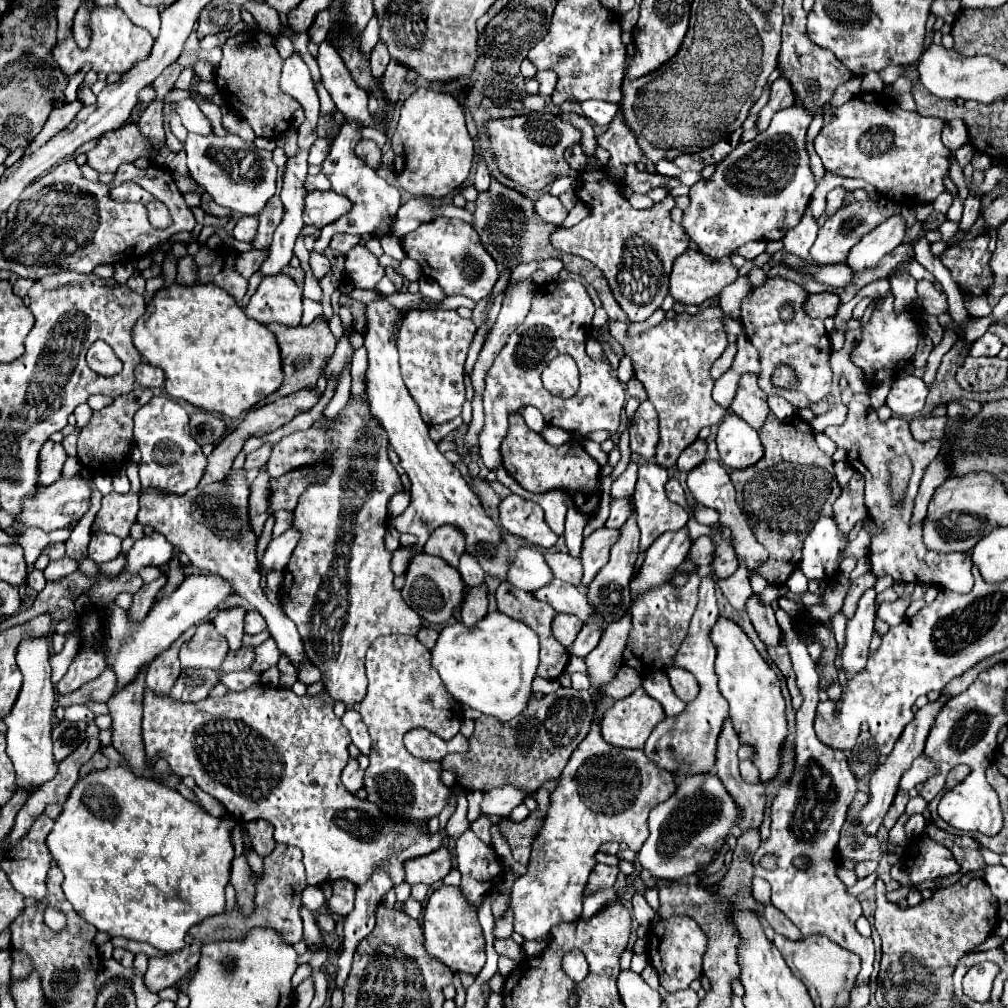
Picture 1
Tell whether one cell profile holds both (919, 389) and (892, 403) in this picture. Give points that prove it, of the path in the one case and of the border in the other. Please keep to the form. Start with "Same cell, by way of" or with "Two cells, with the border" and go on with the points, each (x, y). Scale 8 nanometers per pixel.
Same cell, by way of (918, 390)

